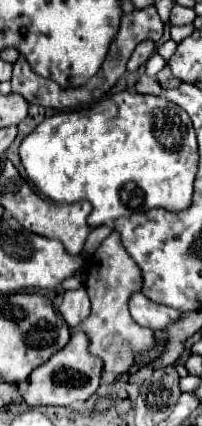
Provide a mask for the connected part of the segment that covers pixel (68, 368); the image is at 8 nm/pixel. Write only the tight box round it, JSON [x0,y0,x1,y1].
[24,331,102,407]

